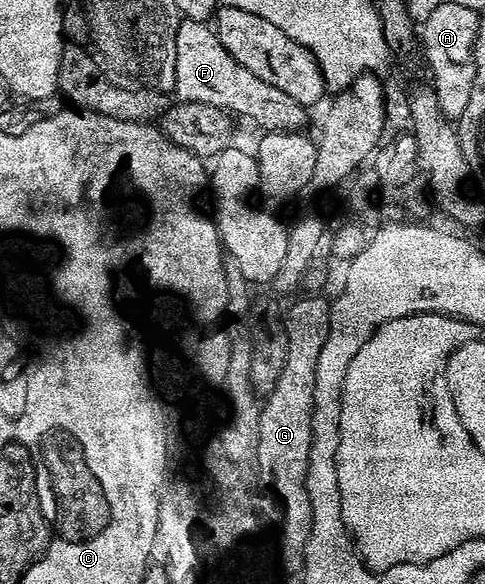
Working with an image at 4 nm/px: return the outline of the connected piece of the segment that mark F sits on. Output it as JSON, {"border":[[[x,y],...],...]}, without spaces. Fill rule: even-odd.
{"border":[[[184,18],[177,29],[175,42],[175,90],[174,98],[181,103],[208,103],[214,107],[221,107],[236,116],[248,115],[257,126],[269,131],[303,131],[306,128],[308,108],[301,105],[294,97],[288,97],[283,90],[269,85],[269,81],[261,81],[261,77],[253,77],[245,65],[238,63],[234,57],[221,45],[214,30],[202,19]]]}

